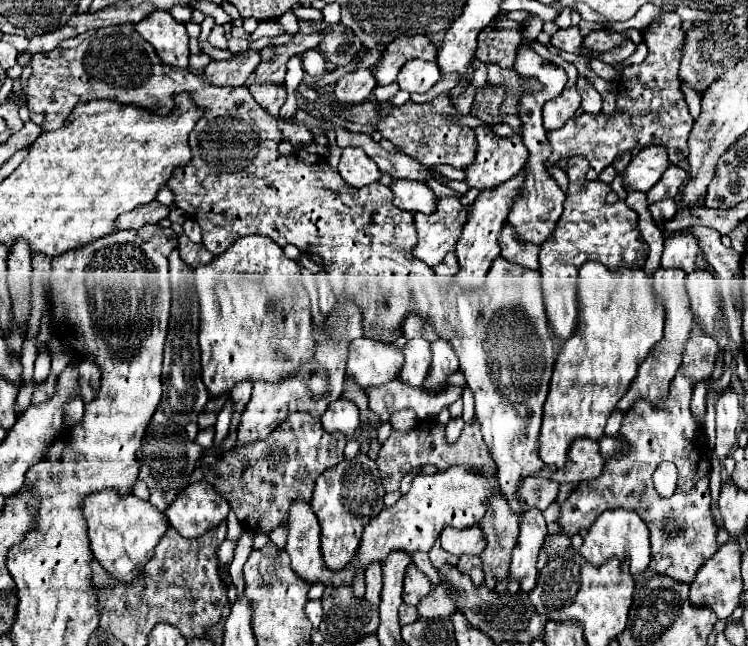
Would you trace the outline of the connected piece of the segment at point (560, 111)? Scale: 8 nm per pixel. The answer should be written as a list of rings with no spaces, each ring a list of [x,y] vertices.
[[[575,86],[573,88],[565,88],[559,98],[549,100],[543,106],[545,130],[551,132],[551,130],[561,128],[569,118],[575,116],[575,110],[579,108],[579,102],[581,102],[581,96],[577,94],[577,88]]]

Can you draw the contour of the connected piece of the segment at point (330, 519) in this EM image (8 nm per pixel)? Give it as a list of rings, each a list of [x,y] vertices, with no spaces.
[[[367,454],[345,458],[341,464],[325,470],[315,482],[311,508],[319,518],[321,526],[321,552],[323,562],[329,570],[341,570],[357,554],[365,524],[383,510],[385,488],[379,480],[377,464]]]

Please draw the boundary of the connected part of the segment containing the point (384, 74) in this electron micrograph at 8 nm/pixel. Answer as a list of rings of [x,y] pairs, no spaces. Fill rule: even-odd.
[[[417,34],[417,36],[409,36],[409,38],[397,38],[387,46],[379,66],[373,68],[373,74],[379,82],[379,86],[385,86],[385,84],[395,82],[395,78],[397,78],[397,74],[405,62],[409,62],[413,58],[435,60],[435,56],[437,56],[437,46],[425,34]]]

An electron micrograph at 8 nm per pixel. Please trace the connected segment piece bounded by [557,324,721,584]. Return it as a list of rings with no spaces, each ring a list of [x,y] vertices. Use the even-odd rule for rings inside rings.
[[[695,324],[691,338],[685,348],[683,364],[671,380],[669,400],[663,410],[653,410],[649,402],[637,400],[627,412],[619,438],[627,442],[627,454],[621,458],[609,458],[611,466],[605,466],[603,476],[581,484],[563,504],[561,518],[557,520],[563,534],[575,536],[581,528],[589,528],[597,516],[609,508],[635,510],[649,528],[651,540],[651,562],[649,568],[657,574],[671,576],[673,580],[691,584],[697,576],[697,568],[717,552],[717,528],[711,518],[711,496],[709,496],[709,446],[703,426],[693,418],[689,404],[697,382],[707,382],[713,374],[717,356],[717,342],[703,334]],[[663,460],[677,464],[679,480],[677,490],[671,498],[661,498],[653,486],[653,472]]]

